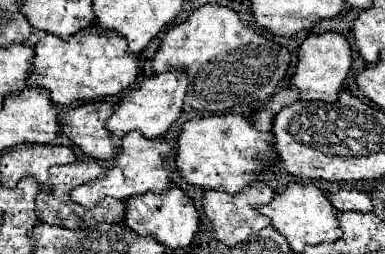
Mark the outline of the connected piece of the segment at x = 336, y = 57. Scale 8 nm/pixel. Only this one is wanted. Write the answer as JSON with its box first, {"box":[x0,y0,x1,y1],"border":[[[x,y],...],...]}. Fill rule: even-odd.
{"box":[292,33,352,101],"border":[[[340,33],[310,35],[298,47],[298,63],[292,73],[292,85],[300,91],[302,101],[336,101],[352,65],[352,49]]]}

